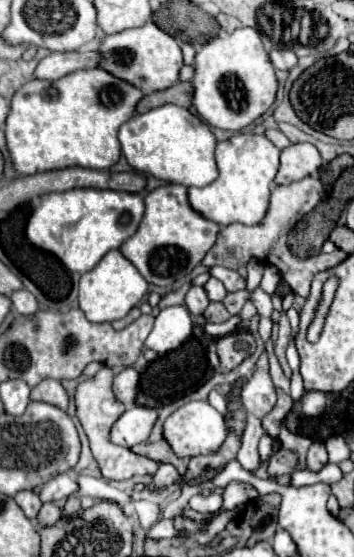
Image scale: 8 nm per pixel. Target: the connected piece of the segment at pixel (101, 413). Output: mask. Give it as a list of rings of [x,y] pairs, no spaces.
[[[102,367],[94,375],[94,379],[80,383],[80,387],[76,391],[76,415],[84,427],[84,433],[88,435],[92,455],[98,461],[98,467],[106,479],[122,481],[122,479],[130,479],[134,475],[154,475],[160,465],[158,461],[154,461],[146,455],[138,455],[138,453],[130,451],[128,447],[122,447],[122,445],[116,445],[110,441],[112,425],[118,421],[120,411],[126,411],[126,407],[114,397],[112,381],[114,381],[114,371],[110,367]]]

